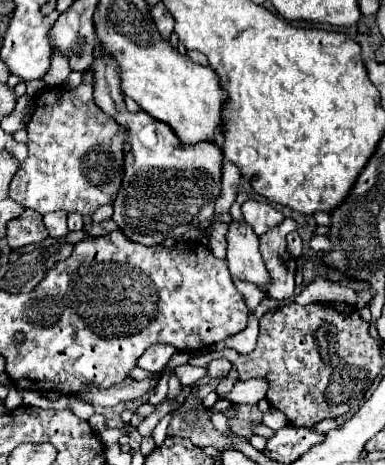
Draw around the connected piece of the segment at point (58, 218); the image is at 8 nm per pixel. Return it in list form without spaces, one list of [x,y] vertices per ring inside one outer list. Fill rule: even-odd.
[[[61,210],[49,212],[49,214],[43,216],[43,222],[45,222],[47,230],[49,230],[49,236],[53,236],[53,238],[61,238],[61,236],[65,236],[69,232],[67,212],[61,212]]]

